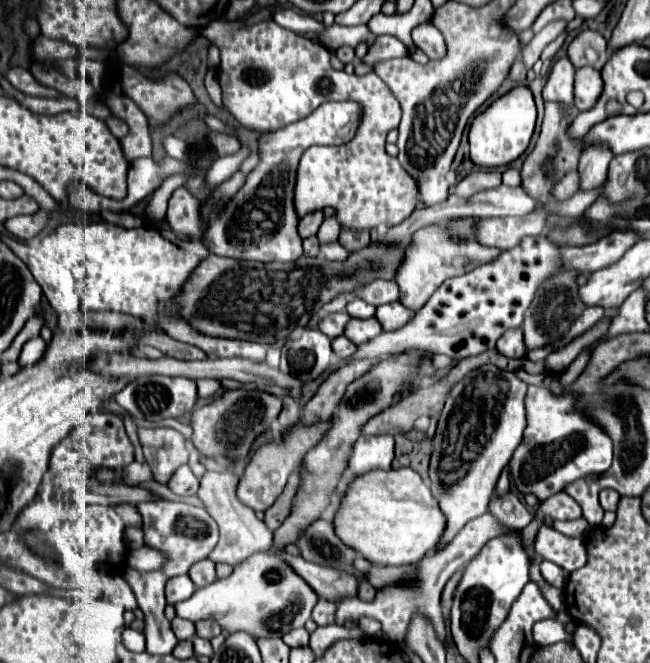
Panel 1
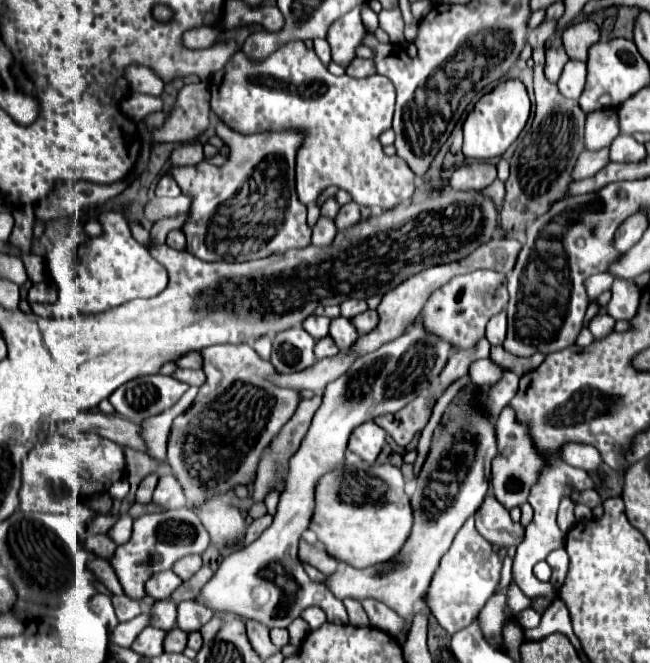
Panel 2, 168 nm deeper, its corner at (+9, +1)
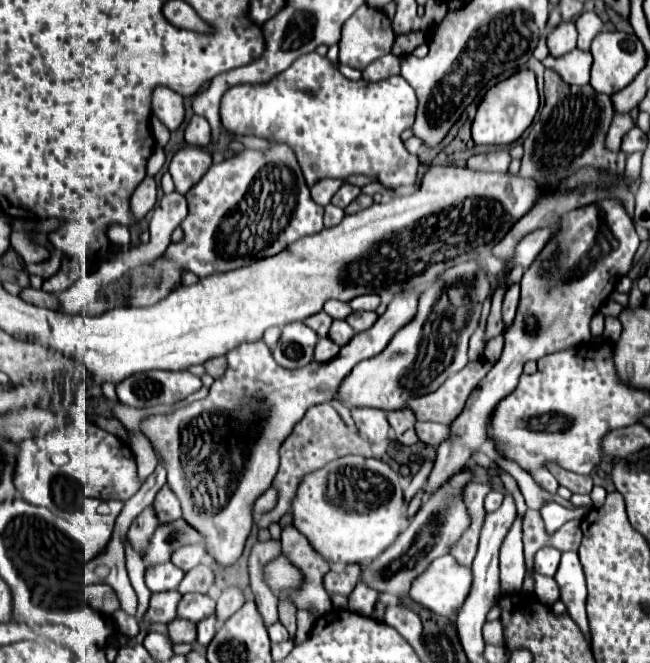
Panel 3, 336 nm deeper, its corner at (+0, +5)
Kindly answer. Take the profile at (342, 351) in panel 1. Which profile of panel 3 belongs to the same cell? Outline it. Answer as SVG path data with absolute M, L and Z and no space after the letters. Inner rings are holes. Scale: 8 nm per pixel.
M320 338L320 342L316 344L314 360L316 360L316 362L328 362L328 360L332 360L338 352L340 352L340 346L338 346L336 342L332 342L330 338Z

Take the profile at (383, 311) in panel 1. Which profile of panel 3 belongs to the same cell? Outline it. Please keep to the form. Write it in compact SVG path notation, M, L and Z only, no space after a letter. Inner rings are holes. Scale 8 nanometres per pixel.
M352 312L352 314L346 318L346 322L348 322L356 332L364 332L364 330L368 330L368 328L376 322L376 318L378 318L376 312Z

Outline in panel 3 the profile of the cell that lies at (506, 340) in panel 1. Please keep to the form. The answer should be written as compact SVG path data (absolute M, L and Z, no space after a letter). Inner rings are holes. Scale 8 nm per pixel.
M512 284L506 290L504 304L502 304L502 320L504 320L504 326L506 328L514 322L514 314L516 314L516 306L518 306L518 296L520 296L520 286L518 284Z

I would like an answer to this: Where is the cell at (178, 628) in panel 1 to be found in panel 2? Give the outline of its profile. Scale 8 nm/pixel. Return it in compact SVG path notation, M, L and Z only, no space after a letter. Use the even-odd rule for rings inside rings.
M173 600L155 602L151 606L151 622L149 622L149 626L169 632L175 626L175 618L177 618L177 604Z

